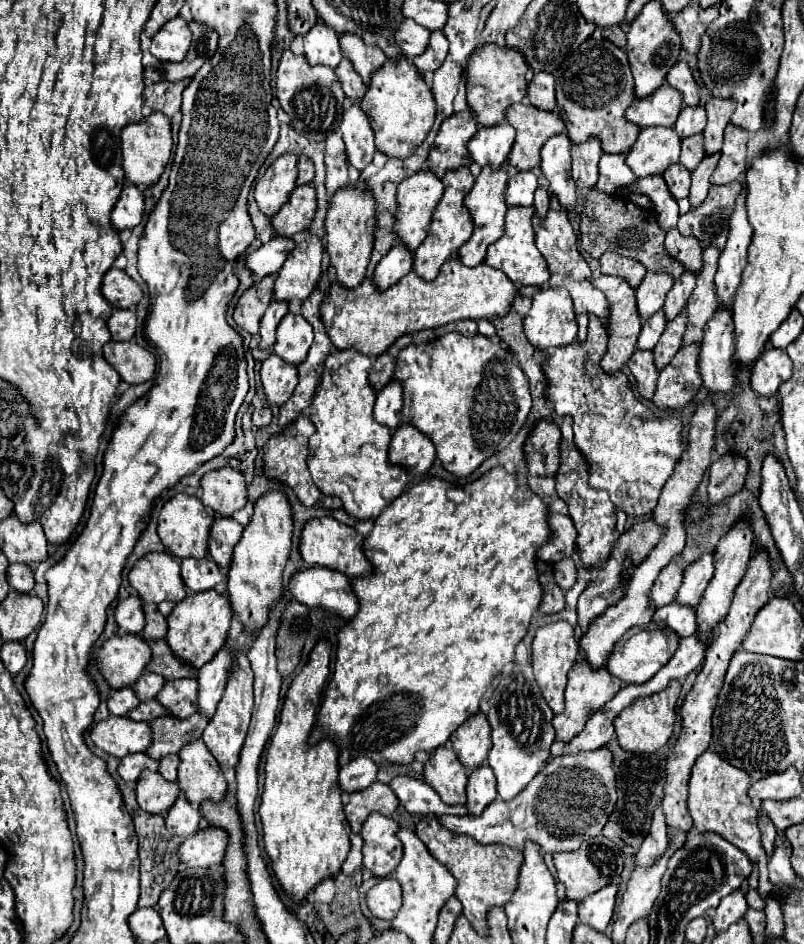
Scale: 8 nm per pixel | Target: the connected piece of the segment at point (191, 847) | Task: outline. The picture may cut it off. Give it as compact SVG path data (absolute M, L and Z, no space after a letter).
M206 827L204 831L198 831L190 837L186 837L178 845L178 859L180 859L180 863L184 863L188 867L206 869L212 865L220 865L226 843L228 843L228 837L224 831Z

